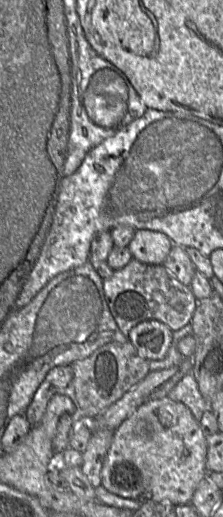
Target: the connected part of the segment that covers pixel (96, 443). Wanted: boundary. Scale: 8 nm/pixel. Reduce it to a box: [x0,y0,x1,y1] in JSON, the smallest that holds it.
[81,430,114,489]

